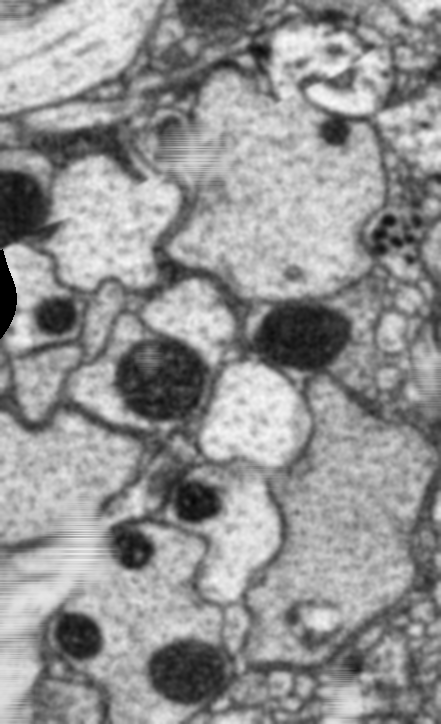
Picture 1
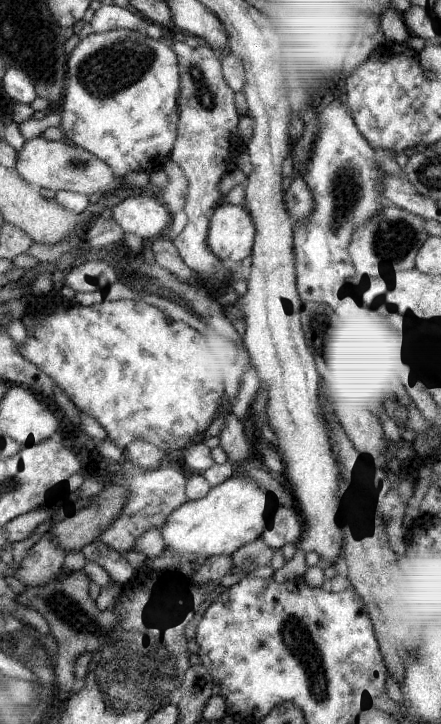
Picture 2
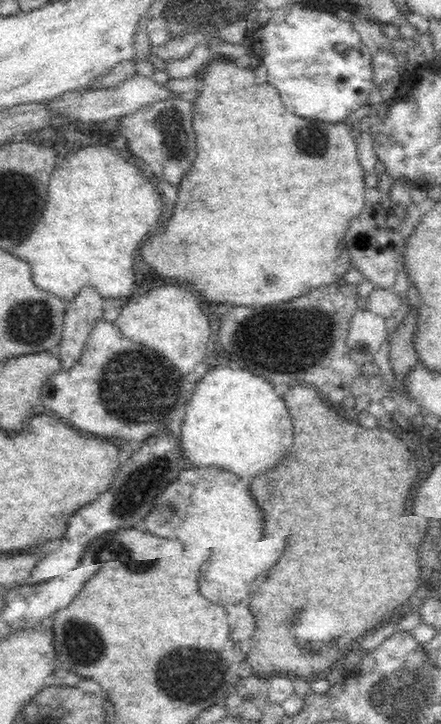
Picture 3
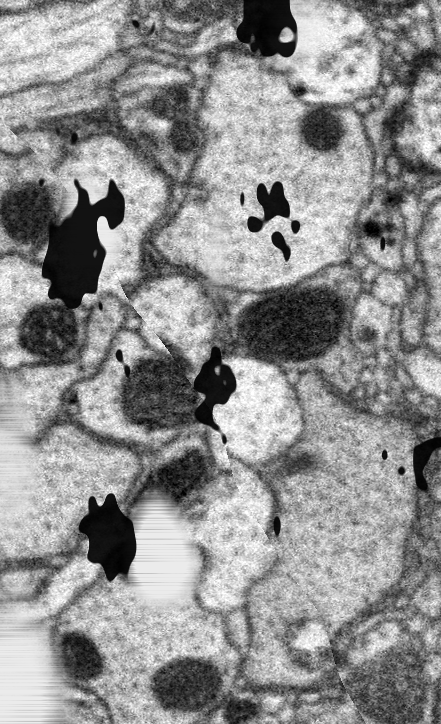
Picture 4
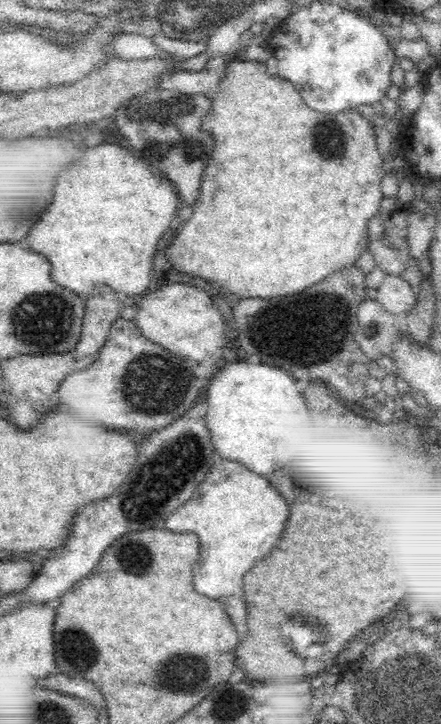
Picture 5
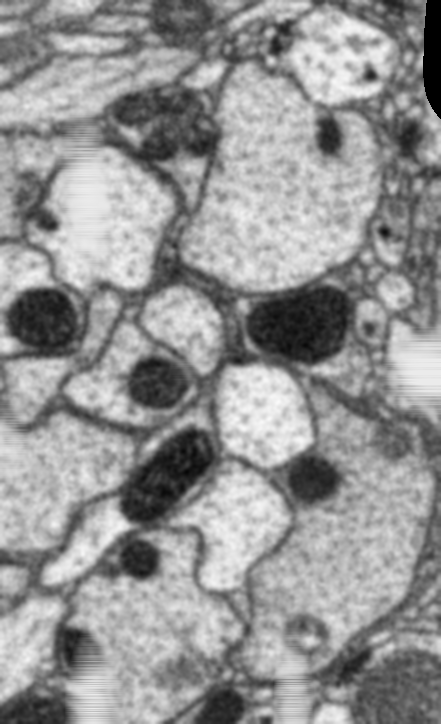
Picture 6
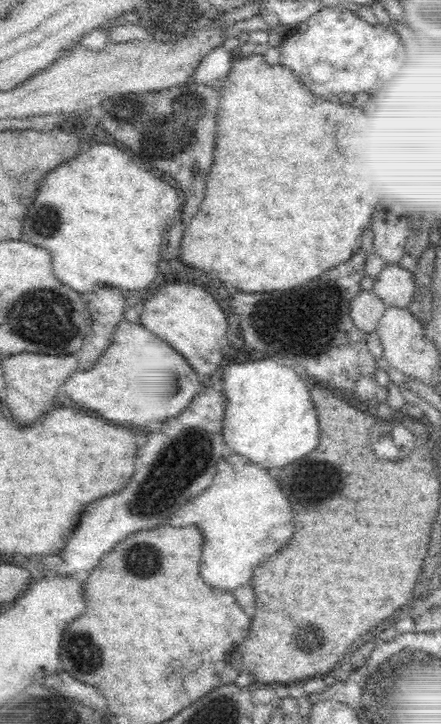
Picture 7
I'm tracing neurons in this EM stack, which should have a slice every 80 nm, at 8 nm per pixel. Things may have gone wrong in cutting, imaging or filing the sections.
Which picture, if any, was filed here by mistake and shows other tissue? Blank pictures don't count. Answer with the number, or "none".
2

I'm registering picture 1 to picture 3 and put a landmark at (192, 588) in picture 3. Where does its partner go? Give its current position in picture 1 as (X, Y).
(191, 582)

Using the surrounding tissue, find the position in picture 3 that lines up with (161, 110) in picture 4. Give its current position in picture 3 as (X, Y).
(154, 121)

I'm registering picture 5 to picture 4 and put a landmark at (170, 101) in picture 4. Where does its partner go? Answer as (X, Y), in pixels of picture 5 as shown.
(176, 111)

